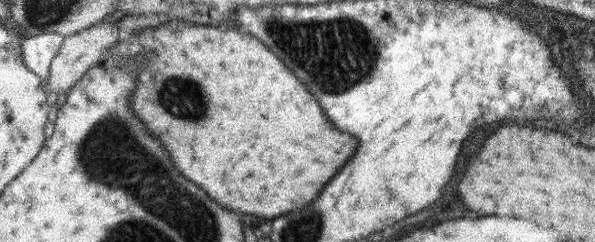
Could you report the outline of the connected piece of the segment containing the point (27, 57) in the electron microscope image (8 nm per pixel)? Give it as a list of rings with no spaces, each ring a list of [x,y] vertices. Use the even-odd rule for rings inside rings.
[[[43,33],[23,39],[20,48],[23,65],[39,76],[43,88],[47,86],[51,61],[60,52],[63,39],[59,33]]]

